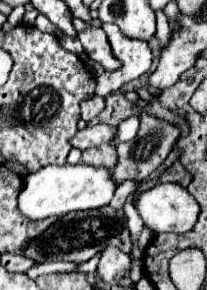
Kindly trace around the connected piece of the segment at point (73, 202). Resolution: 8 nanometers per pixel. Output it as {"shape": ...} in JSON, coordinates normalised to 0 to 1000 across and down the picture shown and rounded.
{"shape":[[[309,566],[309,572],[222,572],[184,593],[155,593],[116,614],[116,648],[87,676],[97,731],[145,759],[213,759],[232,745],[309,745],[367,724],[454,724],[531,703],[570,634],[502,572],[444,566]]]}

